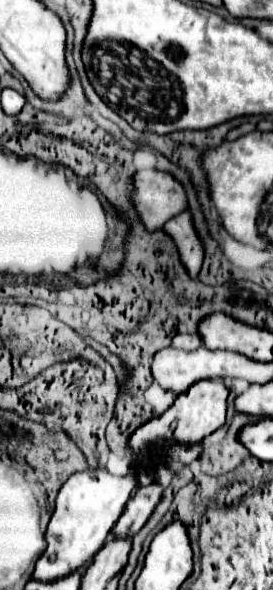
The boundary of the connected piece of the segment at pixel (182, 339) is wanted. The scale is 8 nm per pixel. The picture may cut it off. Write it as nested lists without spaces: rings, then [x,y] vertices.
[[[178,334],[178,336],[172,340],[172,346],[174,346],[174,348],[180,348],[180,350],[192,352],[192,350],[196,350],[196,348],[202,346],[202,344],[196,344],[196,338],[202,342],[202,338],[200,338],[198,334]]]

